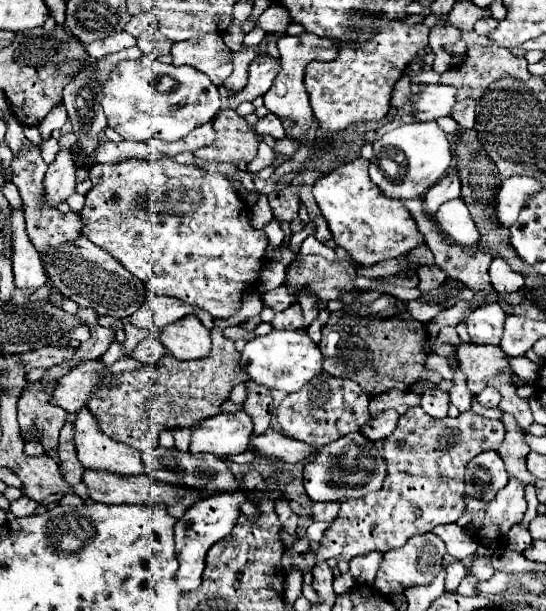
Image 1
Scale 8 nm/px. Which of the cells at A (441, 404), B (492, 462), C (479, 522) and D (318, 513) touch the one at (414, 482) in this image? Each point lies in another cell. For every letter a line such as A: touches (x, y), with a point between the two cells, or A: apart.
A: touches (429, 414)
B: touches (467, 464)
C: touches (463, 510)
D: touches (338, 511)

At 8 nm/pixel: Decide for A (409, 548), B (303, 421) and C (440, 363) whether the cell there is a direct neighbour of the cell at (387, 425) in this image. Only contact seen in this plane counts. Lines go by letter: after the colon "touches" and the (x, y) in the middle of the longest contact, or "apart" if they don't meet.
A: apart
B: touches (363, 424)
C: apart

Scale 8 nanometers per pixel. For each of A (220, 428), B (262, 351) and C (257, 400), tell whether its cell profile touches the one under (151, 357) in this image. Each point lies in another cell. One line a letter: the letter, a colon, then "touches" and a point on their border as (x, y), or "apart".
A: apart
B: apart
C: apart

